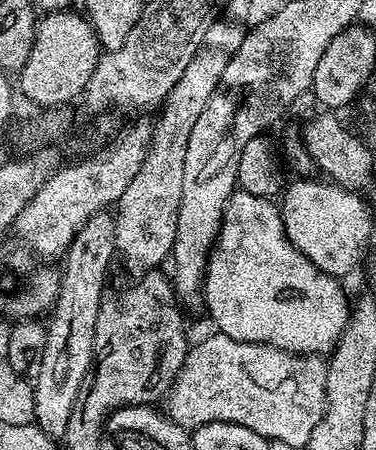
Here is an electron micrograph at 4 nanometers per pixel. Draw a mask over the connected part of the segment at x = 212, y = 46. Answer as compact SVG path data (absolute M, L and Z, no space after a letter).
M217 20L206 32L194 60L186 64L186 72L182 72L178 84L164 98L160 115L152 122L152 147L146 152L146 160L115 204L116 253L132 276L147 274L169 261L178 228L178 208L182 204L182 172L186 169L190 132L198 116L202 116L206 100L214 96L226 64L242 48L246 33L245 27L231 26L224 21Z

